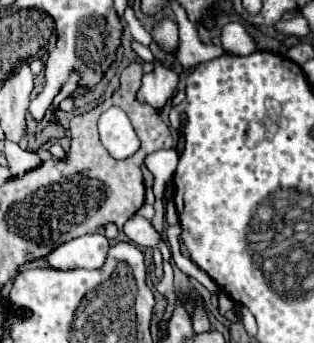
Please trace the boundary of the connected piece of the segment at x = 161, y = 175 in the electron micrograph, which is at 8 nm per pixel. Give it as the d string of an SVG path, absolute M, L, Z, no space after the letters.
M161 149L145 159L145 167L153 173L153 193L155 193L153 225L161 235L163 235L163 219L161 217L165 213L165 209L163 209L163 191L165 191L167 181L173 177L178 161L179 154L175 149Z

